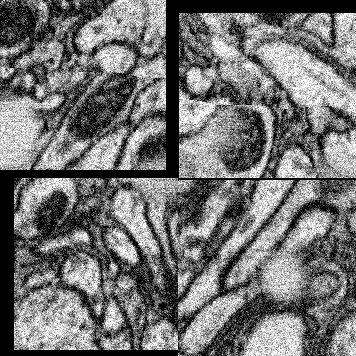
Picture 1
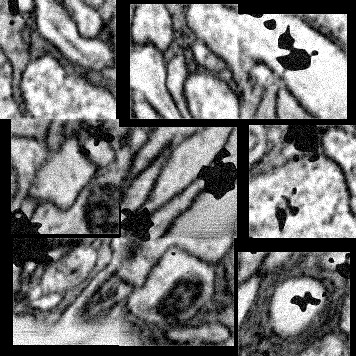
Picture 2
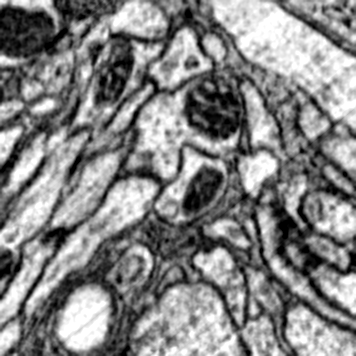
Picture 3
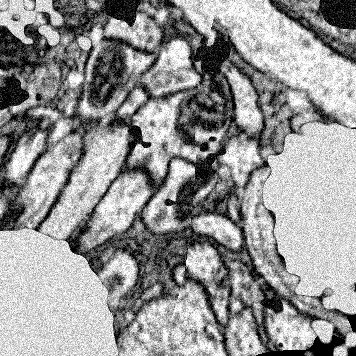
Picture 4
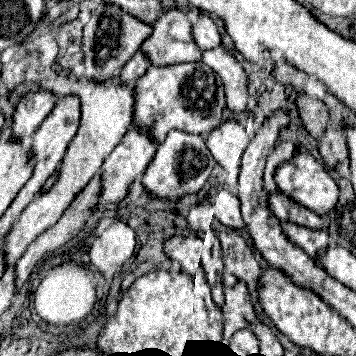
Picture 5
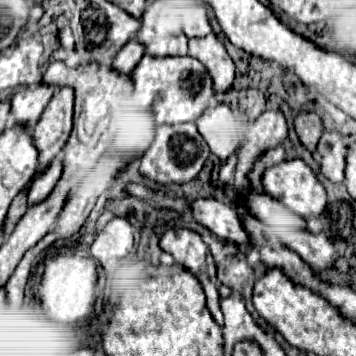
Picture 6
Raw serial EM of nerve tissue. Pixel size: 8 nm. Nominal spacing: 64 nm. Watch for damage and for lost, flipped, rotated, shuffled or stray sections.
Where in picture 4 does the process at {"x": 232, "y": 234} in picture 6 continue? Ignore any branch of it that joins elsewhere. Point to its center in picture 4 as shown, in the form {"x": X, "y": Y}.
{"x": 218, "y": 227}

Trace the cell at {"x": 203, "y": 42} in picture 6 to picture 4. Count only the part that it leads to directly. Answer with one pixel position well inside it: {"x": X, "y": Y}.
{"x": 249, "y": 118}

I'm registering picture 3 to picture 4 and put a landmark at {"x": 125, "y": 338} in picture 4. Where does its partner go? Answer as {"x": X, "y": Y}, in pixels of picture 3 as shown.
{"x": 143, "y": 325}

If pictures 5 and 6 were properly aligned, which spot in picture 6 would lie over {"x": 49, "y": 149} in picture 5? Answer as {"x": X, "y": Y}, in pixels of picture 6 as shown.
{"x": 42, "y": 151}

